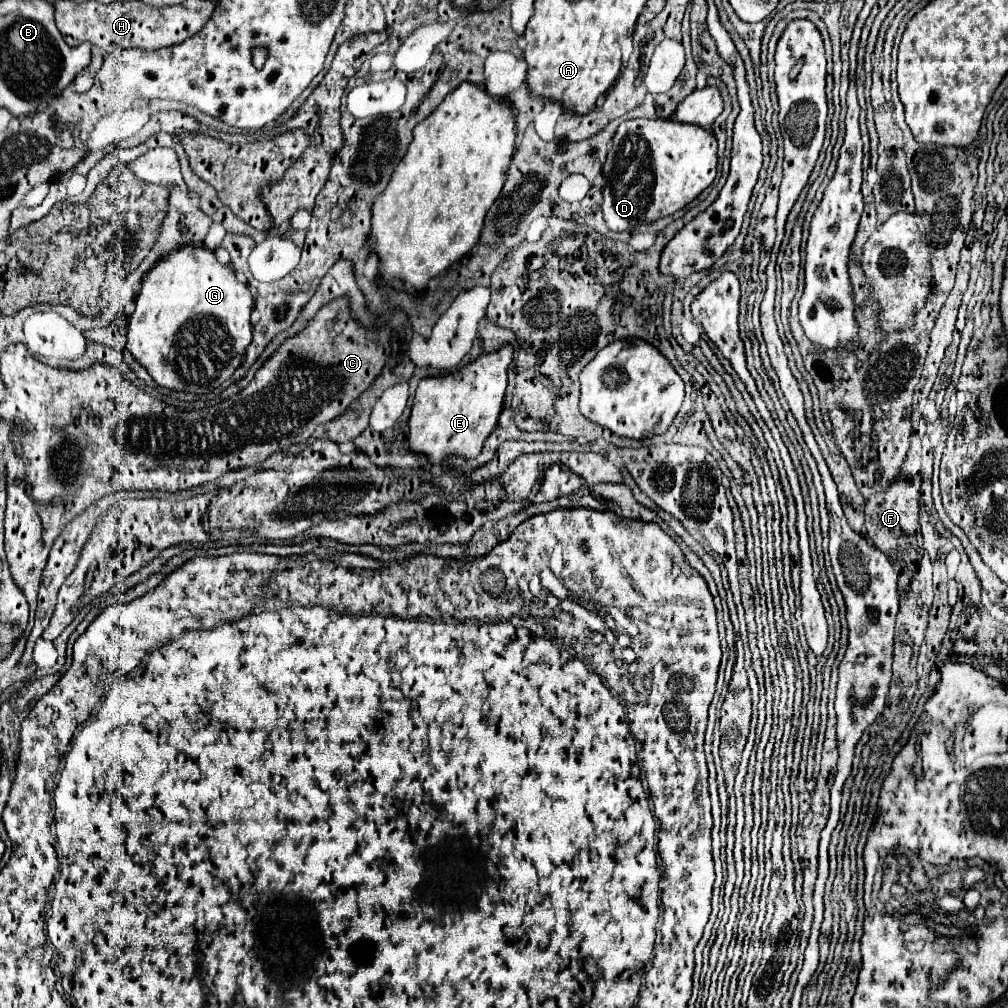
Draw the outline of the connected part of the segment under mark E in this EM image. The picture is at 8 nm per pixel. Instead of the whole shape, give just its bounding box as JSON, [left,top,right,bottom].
[408,345,514,465]

